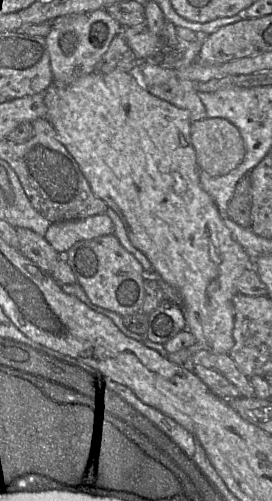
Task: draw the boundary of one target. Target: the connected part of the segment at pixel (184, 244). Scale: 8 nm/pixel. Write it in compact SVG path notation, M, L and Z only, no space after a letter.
M113 70L103 74L94 71L79 76L66 87L57 87L52 84L44 91L44 101L47 107L46 119L56 131L59 141L67 148L77 162L81 172L90 184L95 194L114 210L122 220L131 243L149 259L156 273L162 279L175 287L182 296L182 310L186 328L195 336L197 346L217 354L229 354L233 345L233 328L235 311L233 298L237 294L236 280L246 269L253 267L253 260L243 247L232 237L230 230L224 224L218 208L211 196L200 185L200 169L196 160L196 153L191 142L191 120L185 109L150 94L142 85L139 78L122 70Z

